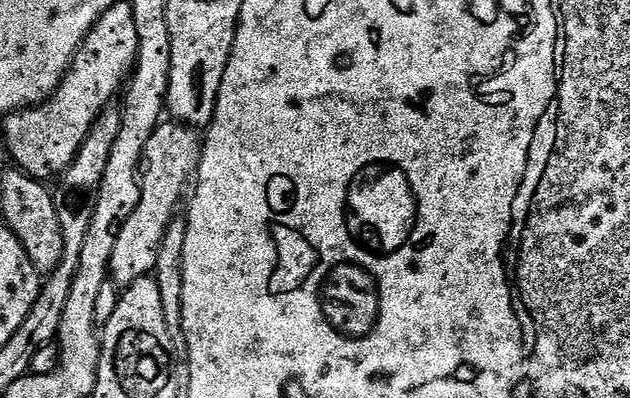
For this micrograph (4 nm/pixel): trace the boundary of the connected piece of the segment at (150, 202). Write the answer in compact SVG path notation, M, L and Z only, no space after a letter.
M180 121L162 122L155 129L155 133L151 133L151 141L147 141L145 146L139 205L135 209L135 213L131 213L131 217L127 217L127 221L115 241L113 255L109 259L109 270L112 278L114 280L117 278L122 285L133 283L137 278L152 276L156 272L157 258L161 256L161 246L165 243L165 234L169 232L169 226L178 214L177 206L180 205L181 198L185 195L185 190L188 187L190 190L191 184L194 182L201 166L203 139L202 136L200 139L197 135L200 134L194 128Z

